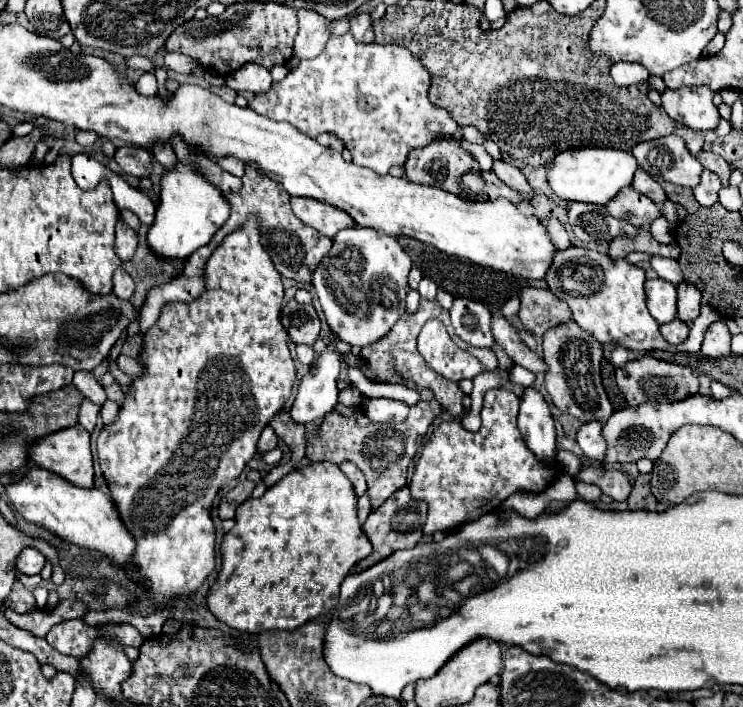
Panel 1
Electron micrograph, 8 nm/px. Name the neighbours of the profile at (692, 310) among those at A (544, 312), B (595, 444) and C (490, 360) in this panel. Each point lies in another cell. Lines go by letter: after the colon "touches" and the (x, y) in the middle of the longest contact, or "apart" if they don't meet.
A: apart
B: apart
C: apart

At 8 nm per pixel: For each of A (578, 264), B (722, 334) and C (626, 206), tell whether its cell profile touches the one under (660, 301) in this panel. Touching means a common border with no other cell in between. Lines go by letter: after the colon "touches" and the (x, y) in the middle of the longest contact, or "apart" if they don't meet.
A: touches (646, 305)
B: apart
C: apart

